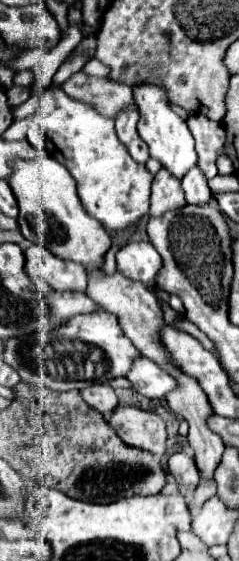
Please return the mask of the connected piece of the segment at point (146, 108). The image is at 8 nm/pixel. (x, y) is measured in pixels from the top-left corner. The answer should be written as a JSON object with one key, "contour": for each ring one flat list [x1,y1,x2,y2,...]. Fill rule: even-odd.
{"contour":[[136,85,134,97,140,113,138,133,146,141,150,149,150,157,160,161,164,169,168,169,176,179,182,179,196,165,196,151,194,151,194,137,188,131,188,125,182,117,178,117,166,99,166,91,154,85]]}

